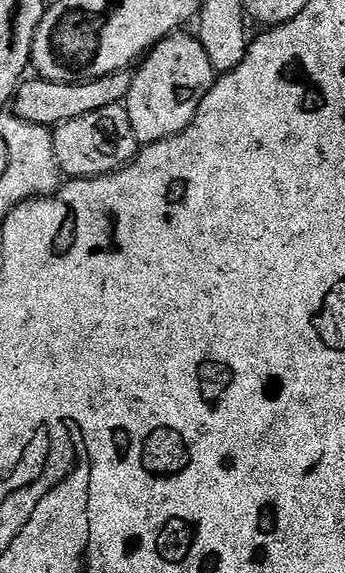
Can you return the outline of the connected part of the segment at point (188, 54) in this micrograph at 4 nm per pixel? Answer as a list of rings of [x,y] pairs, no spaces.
[[[187,31],[173,33],[157,42],[138,69],[139,74],[134,74],[125,108],[135,140],[143,147],[168,141],[170,137],[186,132],[194,124],[207,93],[217,80],[209,55],[205,55],[205,47],[198,36],[191,34],[190,37]]]

